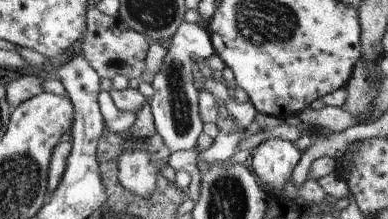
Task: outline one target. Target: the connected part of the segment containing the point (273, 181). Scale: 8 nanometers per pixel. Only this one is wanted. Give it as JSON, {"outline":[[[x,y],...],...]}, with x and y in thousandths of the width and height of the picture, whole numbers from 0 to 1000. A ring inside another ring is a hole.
{"outline":[[[698,626],[668,648],[647,708],[647,763],[668,826],[668,840],[678,840],[686,863],[686,881],[693,900],[722,900],[724,886],[716,872],[727,858],[727,845],[747,813],[755,763],[765,753],[776,717],[776,694],[760,676],[753,644],[729,639],[714,626]]]}

